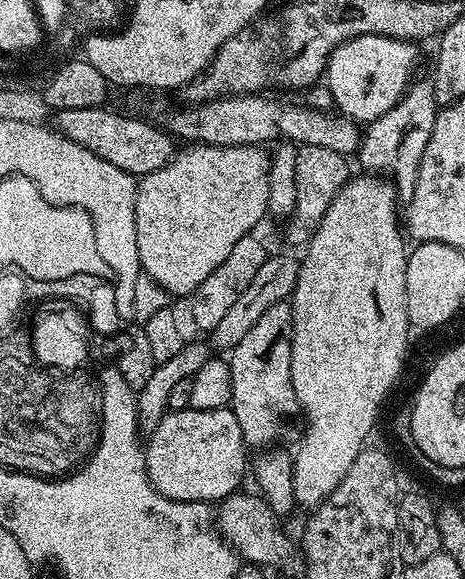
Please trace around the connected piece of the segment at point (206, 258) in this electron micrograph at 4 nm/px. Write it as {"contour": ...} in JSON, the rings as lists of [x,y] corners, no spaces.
{"contour":[[[188,144],[165,166],[143,175],[136,184],[134,232],[140,269],[168,294],[190,296],[230,256],[238,240],[249,237],[268,214],[267,153],[255,146],[201,146]]]}

